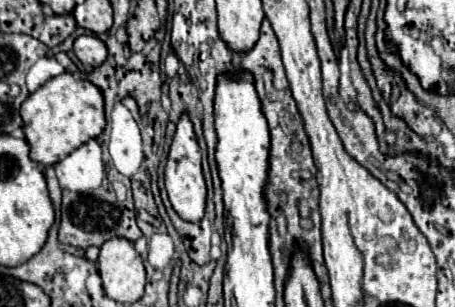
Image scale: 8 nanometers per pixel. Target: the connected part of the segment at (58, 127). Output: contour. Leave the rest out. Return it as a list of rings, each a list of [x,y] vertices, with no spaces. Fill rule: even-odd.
[[[62,73],[44,83],[38,91],[30,93],[20,107],[20,115],[30,145],[30,159],[44,165],[56,165],[74,149],[98,137],[106,125],[102,93],[90,81],[74,79],[70,73]]]

